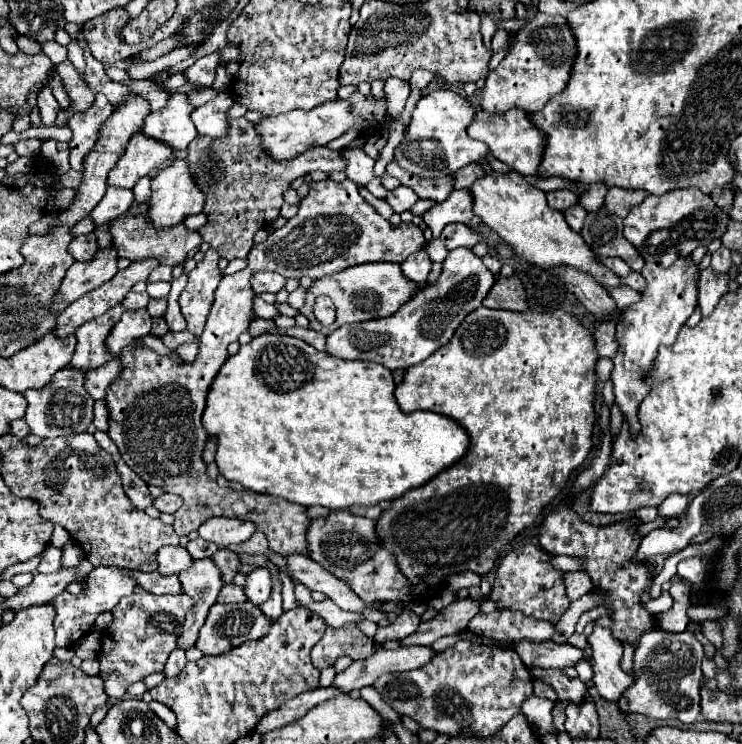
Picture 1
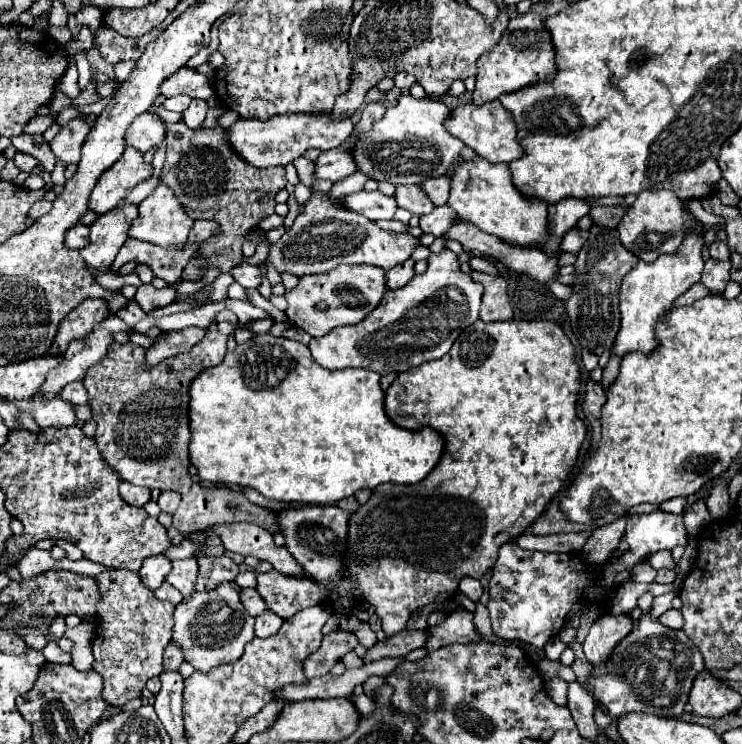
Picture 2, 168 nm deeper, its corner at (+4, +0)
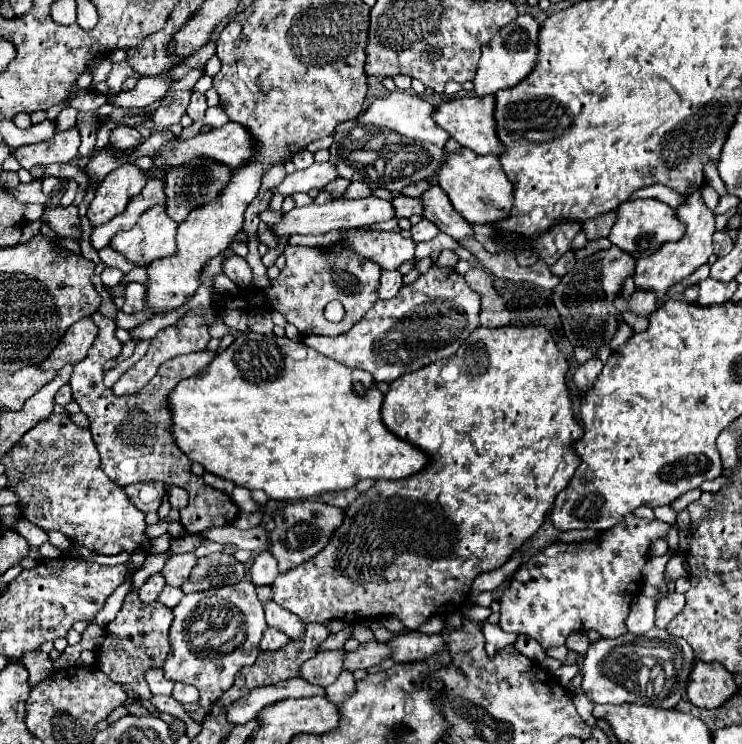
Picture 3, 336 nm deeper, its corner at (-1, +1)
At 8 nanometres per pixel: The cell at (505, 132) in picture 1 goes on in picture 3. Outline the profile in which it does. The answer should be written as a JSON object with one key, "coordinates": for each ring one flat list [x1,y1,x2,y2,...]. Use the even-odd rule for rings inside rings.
{"coordinates":[[472,95,472,97,458,97,452,101,446,101,442,105,436,107,436,115,434,121,452,135,452,139,456,139,460,145,472,149,478,155,502,155,504,153,504,145,498,141,496,135,496,121,494,121,494,109,496,109,496,99,494,95]]}

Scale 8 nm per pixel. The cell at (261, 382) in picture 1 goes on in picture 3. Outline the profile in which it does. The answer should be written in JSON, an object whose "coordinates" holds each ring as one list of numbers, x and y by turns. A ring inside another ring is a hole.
{"coordinates":[[248,331,240,337,236,337,236,341,228,349,220,351,204,371,196,373,188,379,182,379,176,385,176,389,170,395,170,409,172,409,172,421,174,421,172,423,172,435,176,437,178,447,182,449,182,453,190,461,200,463,208,473,214,473,222,479,234,481,238,487,262,489,262,491,266,491,266,495,270,499,276,499,276,501,312,499,312,497,318,497,318,495,330,493,330,491,348,491,360,479,404,479,404,477,414,475,416,471,422,471,428,465,428,455,424,455,424,451,420,451,420,447,416,447,404,439,400,441,392,431,388,431,384,427,382,415,380,415,382,397,384,395,376,387,376,381,366,371,344,367,344,365,336,363,334,359,320,355,318,351,304,345,302,341,292,341,288,337,276,337,274,333,272,335,260,335,260,333]]}

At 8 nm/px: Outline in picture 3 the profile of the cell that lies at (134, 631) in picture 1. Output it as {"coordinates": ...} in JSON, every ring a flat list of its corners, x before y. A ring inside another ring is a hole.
{"coordinates":[[132,589,126,595,124,605,116,615,116,619,104,627,106,639,98,651,100,671,104,671,114,683,122,685,126,691,132,691,140,699,150,701,152,693,148,689,144,675,154,667,162,667,170,651,170,639,168,639,170,623,172,623,172,611,168,607,164,607,162,603,140,603,138,591]]}

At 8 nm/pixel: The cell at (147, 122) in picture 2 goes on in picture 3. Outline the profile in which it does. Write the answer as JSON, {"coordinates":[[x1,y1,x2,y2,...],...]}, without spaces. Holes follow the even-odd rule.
{"coordinates":[[118,127,112,131,110,145,116,149,128,149,136,146,141,139,141,134,134,127]]}

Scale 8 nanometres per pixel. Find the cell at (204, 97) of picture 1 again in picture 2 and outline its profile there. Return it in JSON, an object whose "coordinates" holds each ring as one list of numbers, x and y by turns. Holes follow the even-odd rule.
{"coordinates":[[173,96,173,98,165,98,163,108,167,110,175,110,175,112,183,112,187,108,187,104,191,102,189,96]]}

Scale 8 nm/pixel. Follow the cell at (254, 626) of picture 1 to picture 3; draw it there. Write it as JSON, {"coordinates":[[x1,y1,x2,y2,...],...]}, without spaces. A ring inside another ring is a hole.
{"coordinates":[[248,579,234,585,188,593,172,611,174,621,170,627,170,653,164,661,164,675,170,681,182,681,200,691,202,707,188,713,190,719,200,721,204,717,204,709,208,709,226,689,234,685,236,671,256,661,262,631,268,625,264,621,256,587]]}

